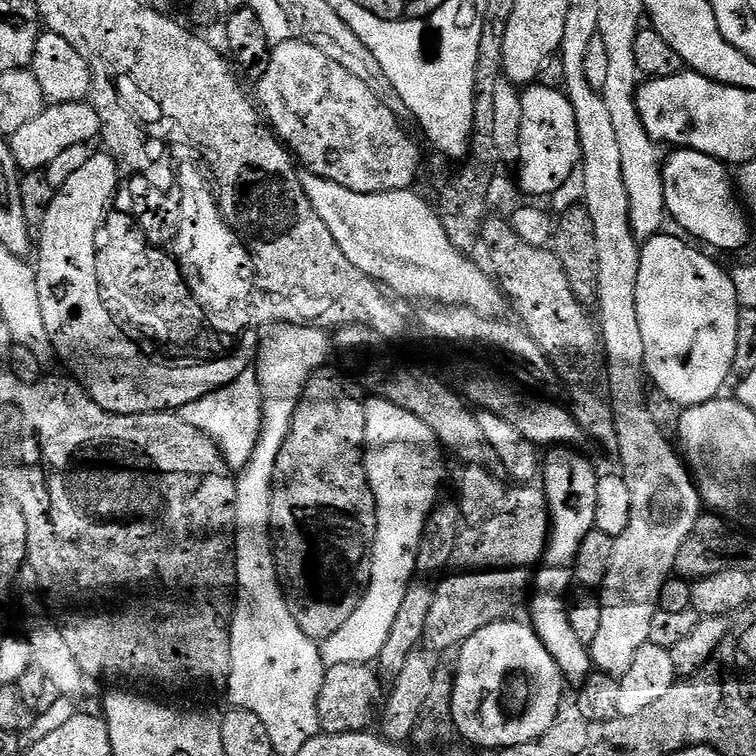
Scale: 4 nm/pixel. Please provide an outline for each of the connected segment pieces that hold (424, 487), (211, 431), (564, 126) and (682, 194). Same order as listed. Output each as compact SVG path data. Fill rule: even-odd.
M379 398L369 399L364 404L366 418L366 438L364 439L364 469L376 499L376 541L372 543L372 573L360 605L346 618L335 634L330 634L320 644L320 657L325 665L334 664L372 664L379 658L379 652L386 645L387 635L397 617L398 608L406 594L407 584L416 573L415 556L419 540L423 536L424 523L436 508L440 496L440 483L444 480L444 460L442 447L435 434L422 422L422 418L414 418L406 410L394 406L394 402L386 402Z
M255 371L243 372L225 388L198 398L198 402L190 402L179 409L178 415L186 422L190 422L190 426L205 432L220 447L220 453L224 455L232 469L244 468L246 462L250 462L250 454L254 454L262 422L262 398Z
M533 82L520 92L520 101L522 102L522 124L520 126L520 138L518 141L518 153L520 152L520 188L524 192L529 192L532 196L548 196L551 192L556 192L572 176L572 171L577 171L581 163L580 158L580 139L578 138L578 122L574 118L574 106L568 100L567 95L561 89L547 89L537 82Z
M678 148L669 153L665 160L663 157L660 169L667 215L671 219L673 216L693 241L701 240L696 241L701 245L709 244L724 252L736 252L746 247L750 220L739 203L732 204L734 180L729 169L713 156L692 152L688 148Z

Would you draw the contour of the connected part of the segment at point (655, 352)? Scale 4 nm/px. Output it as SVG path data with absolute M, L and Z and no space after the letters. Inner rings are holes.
M664 235L643 241L640 250L638 326L642 330L644 370L651 387L662 390L670 402L686 409L710 402L725 391L724 383L733 375L741 307L727 271L723 272L687 239Z

